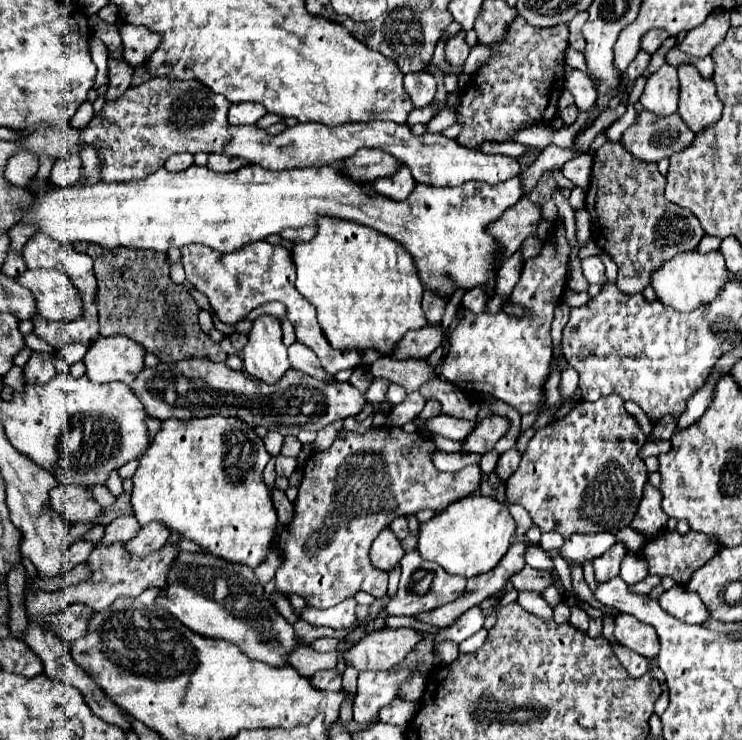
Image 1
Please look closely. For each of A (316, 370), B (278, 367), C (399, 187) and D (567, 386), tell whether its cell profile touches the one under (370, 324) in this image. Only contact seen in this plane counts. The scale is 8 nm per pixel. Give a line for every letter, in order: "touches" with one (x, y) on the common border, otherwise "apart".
A: apart
B: apart
C: apart
D: apart

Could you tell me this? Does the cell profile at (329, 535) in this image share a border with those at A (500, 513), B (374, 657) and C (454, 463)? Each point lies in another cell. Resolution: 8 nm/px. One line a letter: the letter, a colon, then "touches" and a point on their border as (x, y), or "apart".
A: touches (456, 500)
B: apart
C: touches (447, 471)

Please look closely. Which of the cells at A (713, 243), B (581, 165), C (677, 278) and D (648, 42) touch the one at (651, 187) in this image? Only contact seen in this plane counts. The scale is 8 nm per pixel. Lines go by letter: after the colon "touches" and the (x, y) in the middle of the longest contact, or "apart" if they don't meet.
A: touches (699, 241)
B: touches (590, 172)
C: touches (666, 262)
D: apart

